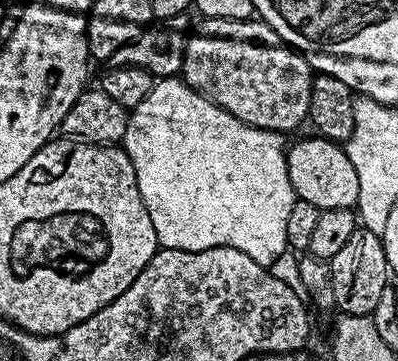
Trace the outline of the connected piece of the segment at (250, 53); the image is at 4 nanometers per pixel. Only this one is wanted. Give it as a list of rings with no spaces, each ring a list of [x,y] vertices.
[[[258,17],[233,21],[232,19],[203,19],[200,27],[188,38],[181,78],[197,93],[213,101],[221,109],[233,113],[245,125],[288,133],[309,119],[309,97],[313,72],[307,58],[290,47],[276,31]]]

